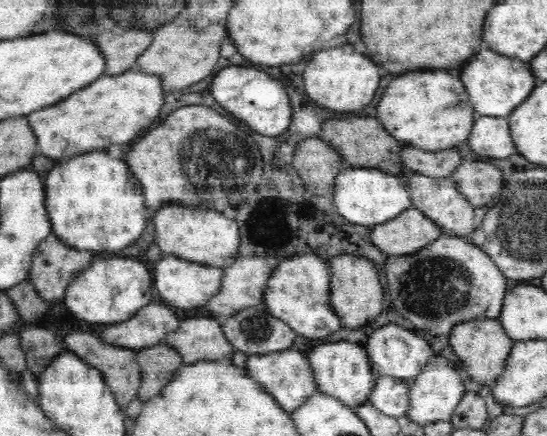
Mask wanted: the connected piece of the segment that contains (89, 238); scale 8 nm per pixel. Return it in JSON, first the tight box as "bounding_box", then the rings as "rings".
{"bounding_box":[43,151,148,253],"rings":[[[104,151],[84,153],[56,163],[48,177],[43,177],[43,182],[52,233],[58,235],[62,243],[96,253],[124,249],[142,237],[148,223],[148,209],[140,183],[130,179],[130,169],[122,159],[110,157]]]}

